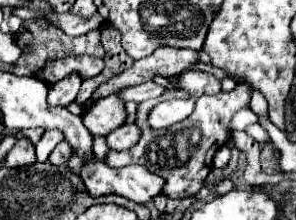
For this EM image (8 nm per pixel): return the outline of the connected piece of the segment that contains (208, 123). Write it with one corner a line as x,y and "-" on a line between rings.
238,83
232,91
228,93
218,93
218,95
202,95
196,101
194,113
184,119
182,123
178,123
178,127
170,127
170,129
160,129
160,131
152,131
146,123
142,129
142,135
138,139
136,145
132,145
130,149
124,151
108,151
108,165
110,167
124,167
128,163
138,163
144,165
148,171
160,175
166,179
164,185
164,195
168,195
170,199
184,199
184,197
192,197
200,191
202,181
206,179
206,175
212,171
212,159
214,153
228,143
230,133
232,133
232,117
240,111
240,109
250,109
250,99
252,99
252,87

